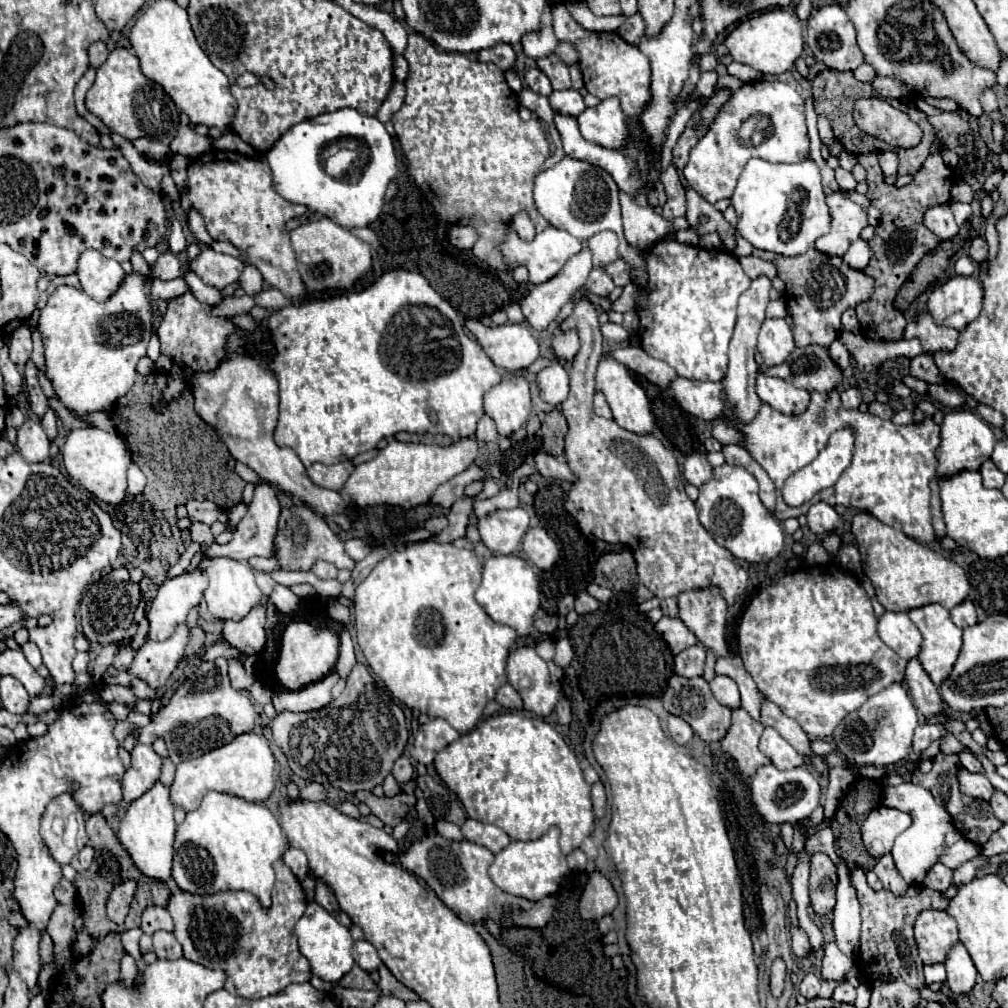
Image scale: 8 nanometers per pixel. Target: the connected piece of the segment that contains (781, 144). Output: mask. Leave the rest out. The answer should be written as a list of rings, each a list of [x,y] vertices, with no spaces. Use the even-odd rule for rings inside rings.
[[[755,80],[755,82],[743,84],[733,94],[733,98],[729,98],[729,102],[723,106],[721,114],[715,118],[709,132],[691,150],[683,176],[687,180],[687,186],[697,190],[709,204],[715,204],[721,198],[733,196],[735,182],[739,174],[743,172],[743,166],[747,164],[747,160],[753,156],[769,160],[769,162],[791,162],[791,164],[809,160],[811,152],[809,152],[809,136],[807,136],[807,124],[805,124],[805,104],[795,88],[777,80],[773,82]]]

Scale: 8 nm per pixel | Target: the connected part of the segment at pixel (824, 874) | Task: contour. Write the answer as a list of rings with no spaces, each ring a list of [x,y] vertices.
[[[813,854],[809,866],[811,866],[809,876],[811,906],[815,908],[817,914],[827,914],[835,906],[835,886],[837,886],[835,864],[827,854]]]

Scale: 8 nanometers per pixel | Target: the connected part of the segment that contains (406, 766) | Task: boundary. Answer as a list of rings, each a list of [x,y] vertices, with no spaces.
[[[401,754],[397,760],[395,760],[395,766],[393,766],[393,776],[397,778],[399,784],[407,782],[413,778],[413,764],[409,762],[409,758],[405,754]]]

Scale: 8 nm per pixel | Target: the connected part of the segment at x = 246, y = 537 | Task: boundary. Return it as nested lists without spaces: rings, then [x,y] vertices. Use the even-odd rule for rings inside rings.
[[[257,484],[253,502],[249,504],[249,514],[243,516],[243,520],[235,528],[235,536],[229,544],[217,546],[211,544],[205,552],[209,556],[229,556],[233,560],[249,560],[253,556],[263,556],[263,558],[273,558],[275,556],[275,536],[277,536],[277,522],[279,522],[279,500],[277,500],[277,490],[267,484]]]

